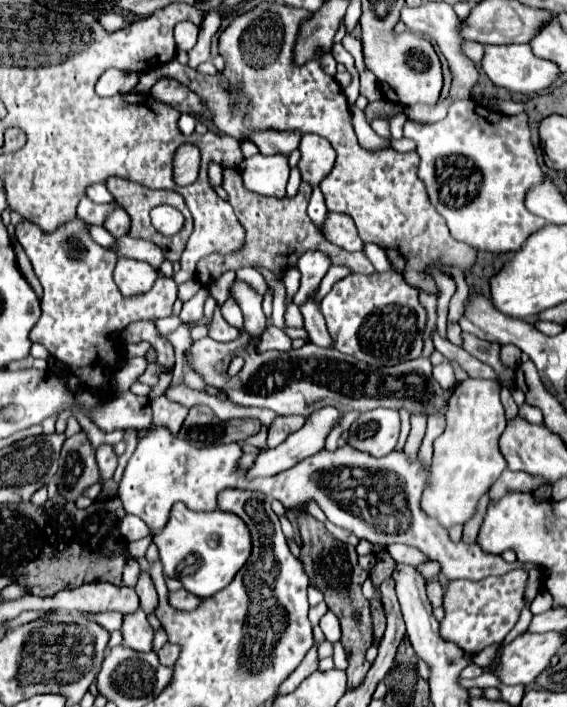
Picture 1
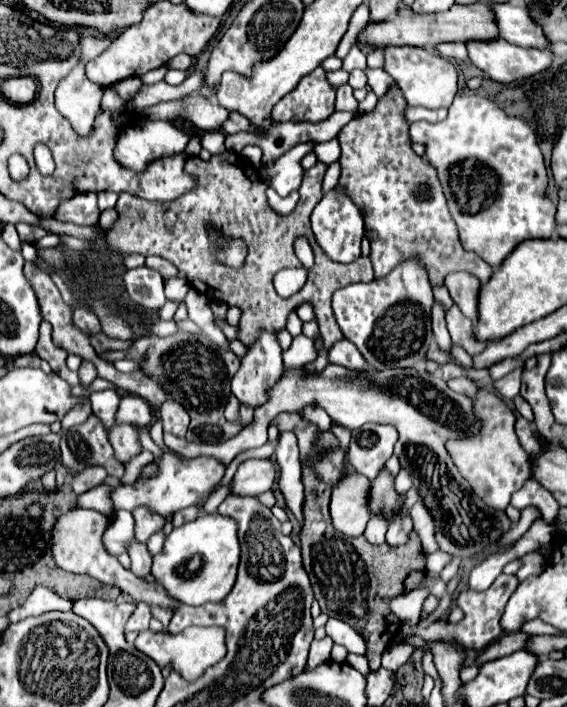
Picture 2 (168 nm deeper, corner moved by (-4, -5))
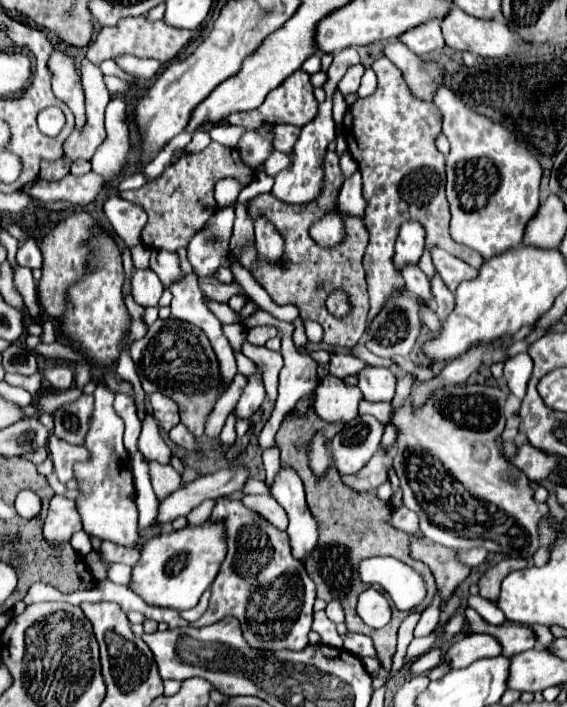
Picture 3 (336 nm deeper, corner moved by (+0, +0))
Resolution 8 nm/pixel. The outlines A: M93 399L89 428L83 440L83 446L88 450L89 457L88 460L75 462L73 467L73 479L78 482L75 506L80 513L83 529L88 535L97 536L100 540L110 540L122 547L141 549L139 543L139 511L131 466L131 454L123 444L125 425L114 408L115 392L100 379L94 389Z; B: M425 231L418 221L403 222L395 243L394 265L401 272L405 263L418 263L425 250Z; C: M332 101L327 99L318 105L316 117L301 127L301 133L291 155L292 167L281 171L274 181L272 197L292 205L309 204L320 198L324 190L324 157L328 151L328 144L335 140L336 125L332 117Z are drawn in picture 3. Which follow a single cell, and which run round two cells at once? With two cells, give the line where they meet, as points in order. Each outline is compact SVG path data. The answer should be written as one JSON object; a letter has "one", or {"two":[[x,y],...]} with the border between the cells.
{"A":"one","B":"one","C":"one"}

